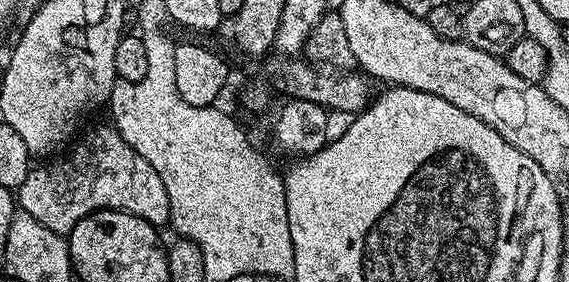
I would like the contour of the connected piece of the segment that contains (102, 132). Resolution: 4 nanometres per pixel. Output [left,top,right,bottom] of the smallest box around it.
[16,126,170,233]

